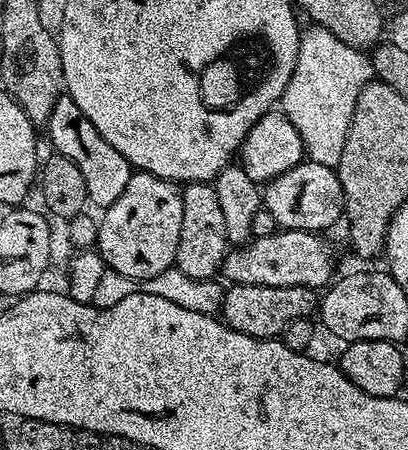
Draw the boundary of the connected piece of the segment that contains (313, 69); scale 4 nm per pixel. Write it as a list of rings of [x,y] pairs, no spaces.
[[[310,26],[300,38],[296,70],[288,78],[288,86],[280,101],[280,110],[296,126],[302,139],[305,159],[321,164],[337,165],[338,156],[344,154],[346,129],[356,110],[356,98],[365,84],[375,79],[372,60],[365,51],[356,50],[327,28]]]

